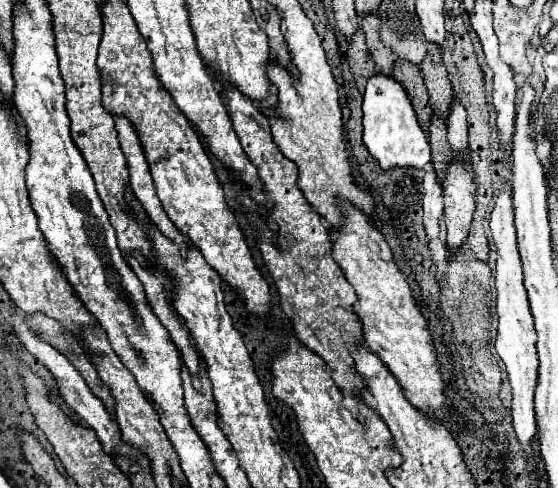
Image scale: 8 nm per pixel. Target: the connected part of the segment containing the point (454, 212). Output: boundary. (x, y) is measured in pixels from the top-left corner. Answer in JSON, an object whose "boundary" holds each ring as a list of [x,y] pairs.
{"boundary":[[[466,159],[462,163],[452,163],[448,167],[444,189],[444,219],[448,233],[448,251],[456,253],[460,245],[468,239],[472,213],[476,207],[477,186],[474,183],[472,167],[466,167]]]}

